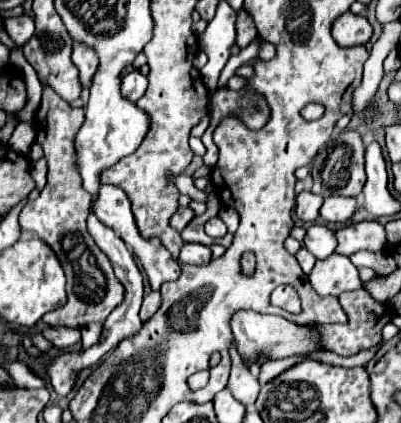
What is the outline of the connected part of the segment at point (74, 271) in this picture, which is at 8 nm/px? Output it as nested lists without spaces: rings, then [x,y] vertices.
[[[44,86],[42,102],[32,122],[36,126],[36,142],[42,146],[44,158],[48,162],[48,182],[40,196],[34,202],[28,202],[26,210],[20,212],[20,230],[42,238],[56,252],[68,280],[66,304],[44,314],[42,322],[48,326],[68,328],[82,328],[90,322],[104,322],[106,316],[124,300],[126,292],[120,280],[114,276],[114,270],[104,252],[100,252],[100,248],[94,246],[90,234],[86,234],[86,218],[90,214],[92,196],[82,188],[80,176],[72,166],[72,136],[76,136],[76,130],[84,122],[84,110],[72,108],[50,86]]]

